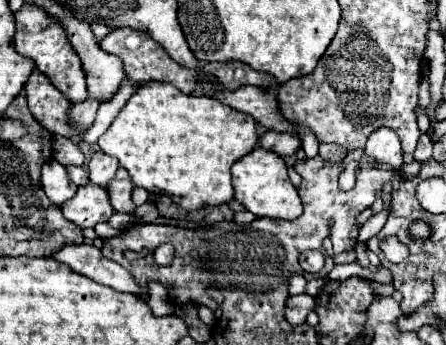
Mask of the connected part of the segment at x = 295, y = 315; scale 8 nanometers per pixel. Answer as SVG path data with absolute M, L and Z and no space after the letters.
M302 293L302 295L292 295L292 297L288 297L288 301L286 301L286 311L284 311L284 315L286 315L286 321L290 323L290 325L302 325L302 323L306 323L306 317L308 317L308 313L314 309L314 297L310 297L310 295L306 295L306 293Z

